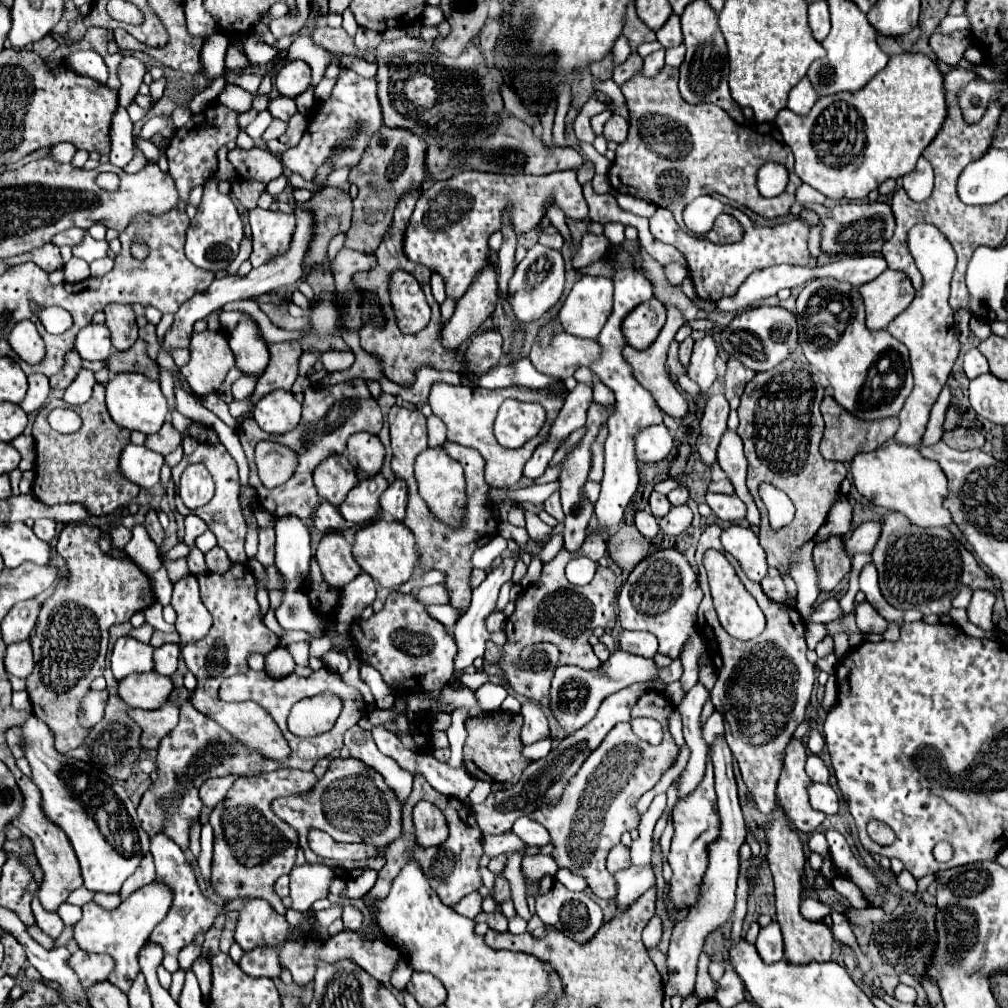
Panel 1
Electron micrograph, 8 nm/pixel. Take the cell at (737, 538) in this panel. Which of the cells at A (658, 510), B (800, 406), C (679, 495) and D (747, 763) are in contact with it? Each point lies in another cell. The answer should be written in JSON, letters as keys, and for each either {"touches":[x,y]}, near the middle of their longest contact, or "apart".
{"A":"apart","B":{"touches":[764,551]},"C":"apart","D":{"touches":[735,559]}}

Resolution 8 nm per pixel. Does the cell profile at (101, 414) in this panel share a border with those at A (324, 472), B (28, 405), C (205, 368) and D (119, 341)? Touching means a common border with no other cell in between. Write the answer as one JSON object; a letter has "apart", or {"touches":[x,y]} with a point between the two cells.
{"A":"apart","B":{"touches":[45,404]},"C":"apart","D":"apart"}

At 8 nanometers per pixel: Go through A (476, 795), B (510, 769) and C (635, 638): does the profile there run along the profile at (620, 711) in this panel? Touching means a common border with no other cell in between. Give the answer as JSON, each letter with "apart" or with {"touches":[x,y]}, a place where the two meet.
{"A":{"touches":[483,800]},"B":{"touches":[521,774]},"C":"apart"}

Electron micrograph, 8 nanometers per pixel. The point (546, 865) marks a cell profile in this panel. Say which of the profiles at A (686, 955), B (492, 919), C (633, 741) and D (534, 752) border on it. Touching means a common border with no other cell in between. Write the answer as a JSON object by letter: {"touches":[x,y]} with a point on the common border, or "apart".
{"A":"apart","B":"apart","C":{"touches":[556,860]},"D":"apart"}

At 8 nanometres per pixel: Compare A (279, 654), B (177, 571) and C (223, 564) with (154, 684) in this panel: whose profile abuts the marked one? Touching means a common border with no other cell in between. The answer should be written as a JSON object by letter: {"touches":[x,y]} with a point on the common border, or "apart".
{"A":"apart","B":"apart","C":"apart"}

